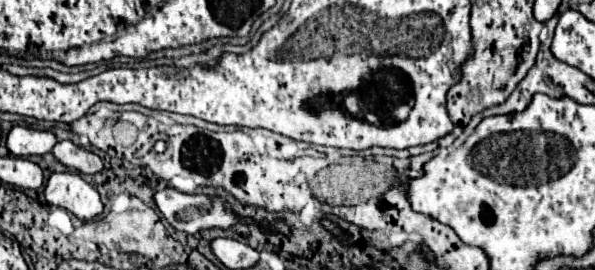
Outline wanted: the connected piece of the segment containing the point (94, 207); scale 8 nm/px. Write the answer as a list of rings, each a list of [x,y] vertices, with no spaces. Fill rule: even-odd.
[[[72,171],[50,173],[44,187],[44,197],[50,205],[64,207],[82,221],[94,219],[102,213],[104,207],[98,191]]]

